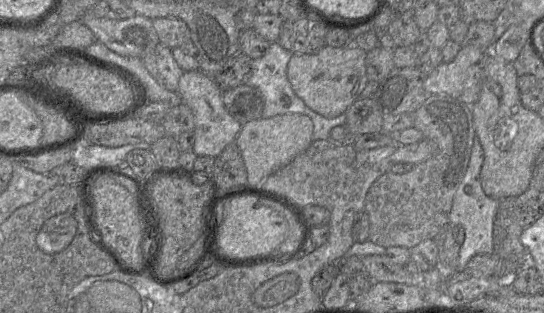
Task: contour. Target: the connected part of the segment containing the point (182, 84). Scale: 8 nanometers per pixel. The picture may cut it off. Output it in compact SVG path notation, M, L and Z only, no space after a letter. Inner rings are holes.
M201 70L185 71L179 79L177 93L194 115L194 145L196 156L217 157L227 145L235 142L242 125L226 110L222 89L214 78Z

